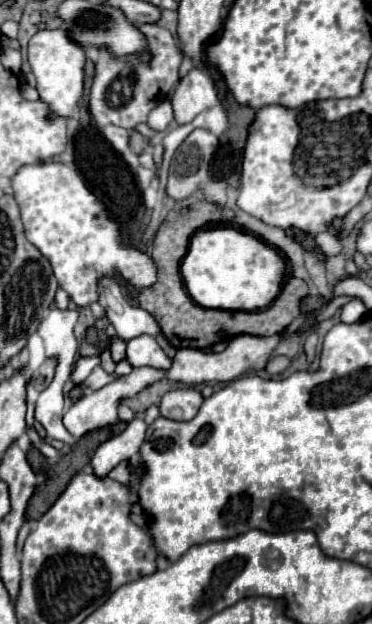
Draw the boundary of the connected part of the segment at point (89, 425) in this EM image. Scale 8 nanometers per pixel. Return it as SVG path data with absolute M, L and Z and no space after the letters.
M133 367L133 371L125 377L117 377L113 383L105 385L103 389L99 391L91 391L87 397L79 399L63 417L63 423L65 427L69 429L71 435L75 437L83 437L85 433L89 431L95 431L95 429L103 429L103 427L109 427L117 421L117 407L121 405L123 399L129 399L129 397L135 397L137 393L141 393L143 389L147 389L149 385L161 381L165 377L167 371L163 369L155 369L155 367Z

